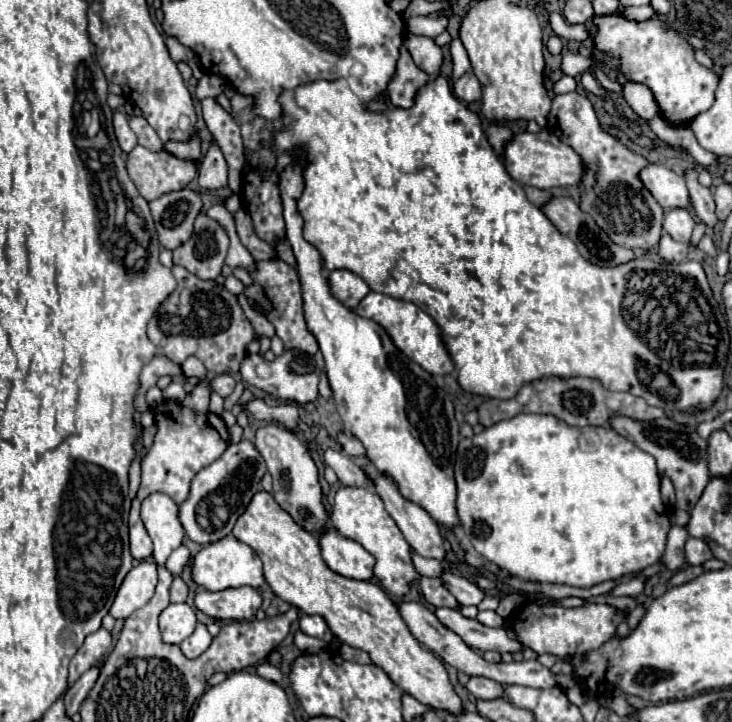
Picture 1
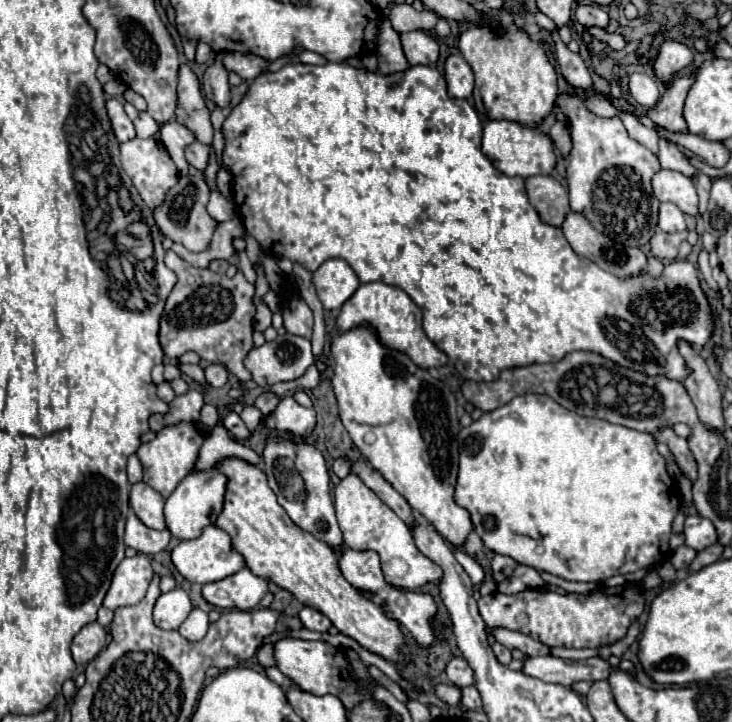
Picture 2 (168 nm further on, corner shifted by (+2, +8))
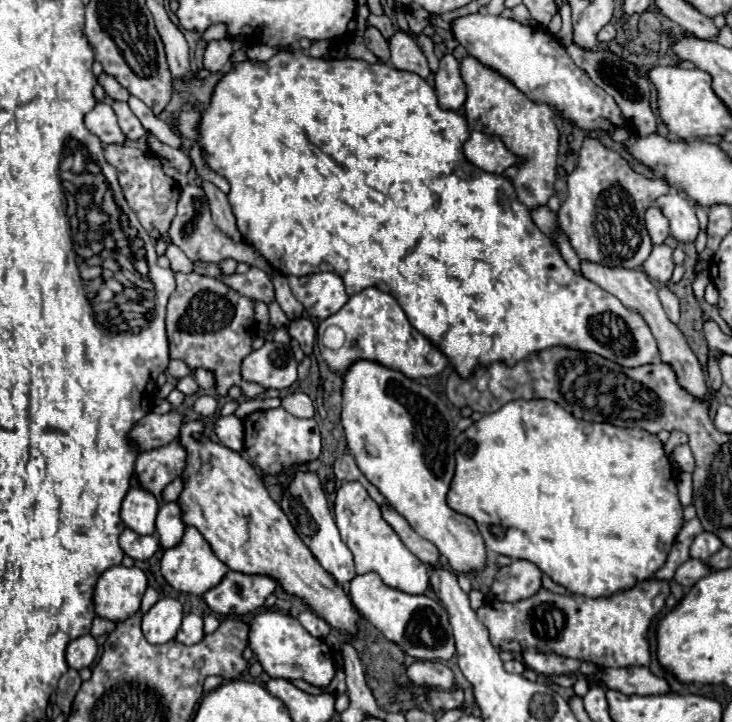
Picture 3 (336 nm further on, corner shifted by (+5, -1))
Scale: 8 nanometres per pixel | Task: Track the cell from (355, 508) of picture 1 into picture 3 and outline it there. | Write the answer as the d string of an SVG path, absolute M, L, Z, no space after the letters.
M344 482L336 490L334 514L342 540L344 544L348 540L348 548L354 554L356 574L376 572L386 586L402 590L406 594L422 594L428 588L428 566L422 560L416 560L416 556L404 548L392 526L382 518L380 506L368 496L366 488L360 482Z

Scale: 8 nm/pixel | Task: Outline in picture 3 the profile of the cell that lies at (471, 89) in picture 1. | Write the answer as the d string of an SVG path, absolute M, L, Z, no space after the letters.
M452 54L440 58L440 68L436 72L436 94L442 110L460 110L464 106L466 88L460 76L460 62Z

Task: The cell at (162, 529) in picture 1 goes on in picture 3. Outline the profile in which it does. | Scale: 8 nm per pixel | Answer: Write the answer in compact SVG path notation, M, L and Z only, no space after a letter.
M130 488L122 502L122 520L128 528L138 534L154 534L156 532L156 498L144 488Z

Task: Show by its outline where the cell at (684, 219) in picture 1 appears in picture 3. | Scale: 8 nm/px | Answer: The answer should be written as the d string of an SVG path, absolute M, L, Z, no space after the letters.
M658 208L646 210L646 228L648 228L648 234L650 234L654 244L662 244L670 234L668 218Z

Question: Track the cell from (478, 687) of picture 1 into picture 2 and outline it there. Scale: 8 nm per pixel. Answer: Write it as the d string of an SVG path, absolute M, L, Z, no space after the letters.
M453 657L449 663L447 663L447 677L453 685L457 687L467 687L467 685L473 685L475 679L473 679L473 671L471 667L467 665L465 659L459 659L459 657Z

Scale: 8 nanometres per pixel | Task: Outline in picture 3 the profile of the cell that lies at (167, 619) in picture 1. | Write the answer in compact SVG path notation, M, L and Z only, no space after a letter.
M160 598L142 618L142 632L150 644L174 640L184 618L182 604L176 598Z

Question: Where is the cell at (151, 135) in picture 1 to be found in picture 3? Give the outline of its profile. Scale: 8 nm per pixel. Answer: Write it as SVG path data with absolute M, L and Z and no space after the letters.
M114 102L112 106L118 116L118 124L120 124L122 132L128 136L128 140L140 140L142 136L146 136L146 130L142 128L140 120L132 114L132 110L128 108L126 102Z

